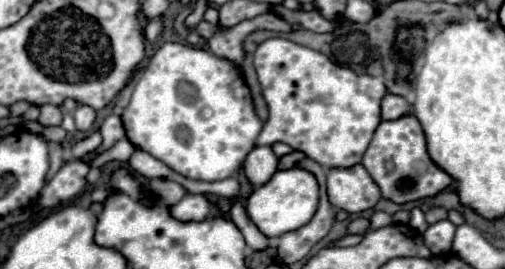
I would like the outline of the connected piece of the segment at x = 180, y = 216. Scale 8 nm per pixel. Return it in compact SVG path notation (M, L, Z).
M188 194L170 208L170 216L180 222L202 222L210 216L212 204L202 194Z

